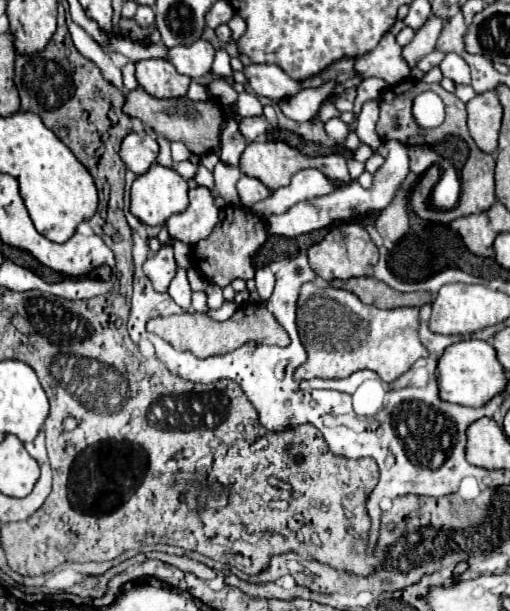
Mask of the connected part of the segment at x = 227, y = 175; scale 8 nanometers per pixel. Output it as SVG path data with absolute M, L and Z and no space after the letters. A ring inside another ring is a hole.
M218 162L218 166L214 168L216 190L218 190L220 196L226 200L228 206L238 206L238 204L240 204L238 190L236 190L238 178L240 178L238 166L224 166L222 162Z

